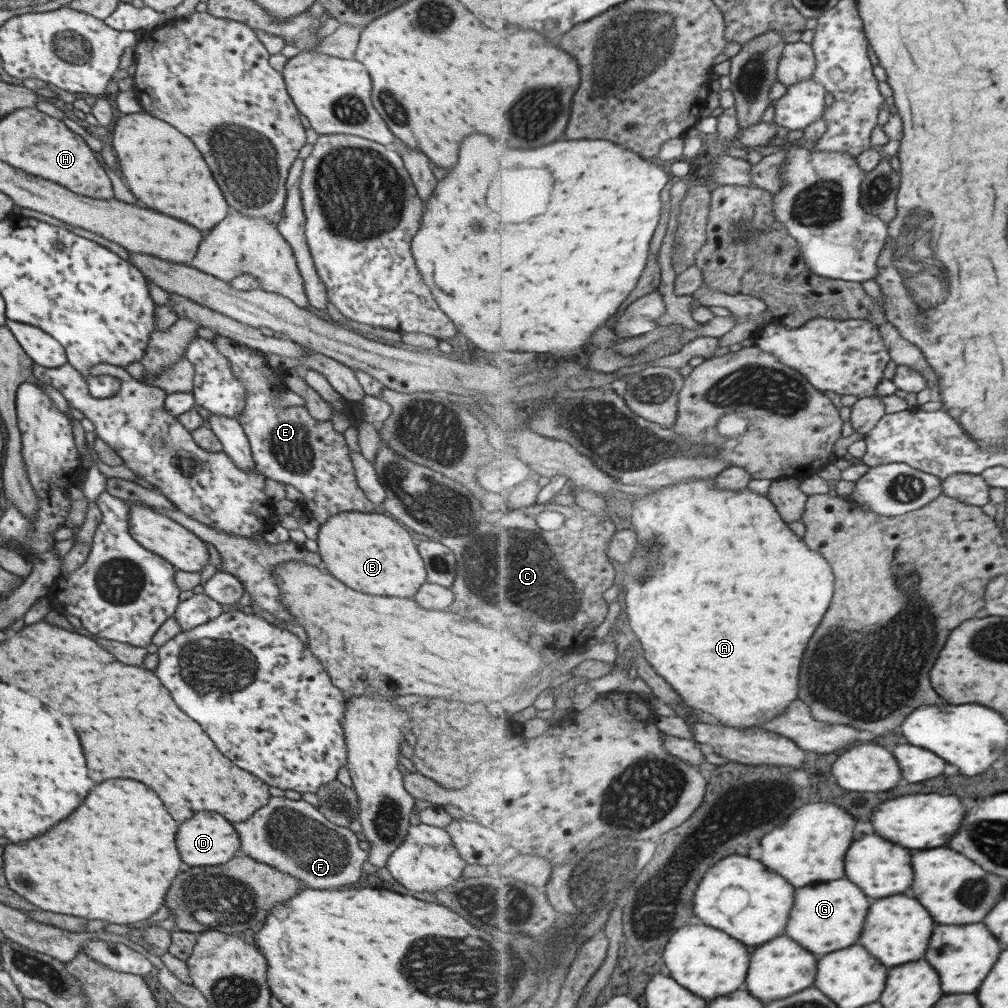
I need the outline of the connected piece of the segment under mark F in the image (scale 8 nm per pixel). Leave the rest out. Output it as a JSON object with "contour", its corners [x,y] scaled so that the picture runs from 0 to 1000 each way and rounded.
{"contour":[[[268,790],[264,798],[247,812],[230,818],[237,830],[237,843],[243,849],[296,871],[308,882],[320,883],[348,877],[356,871],[358,861],[365,853],[365,845],[356,840],[350,824],[328,817],[301,793]]]}

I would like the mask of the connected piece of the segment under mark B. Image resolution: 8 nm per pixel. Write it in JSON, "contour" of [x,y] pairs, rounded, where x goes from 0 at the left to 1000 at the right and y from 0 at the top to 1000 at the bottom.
{"contour":[[[344,508],[324,514],[313,531],[314,550],[326,569],[348,585],[372,591],[410,591],[422,577],[422,565],[413,540],[400,522],[378,510]]]}

